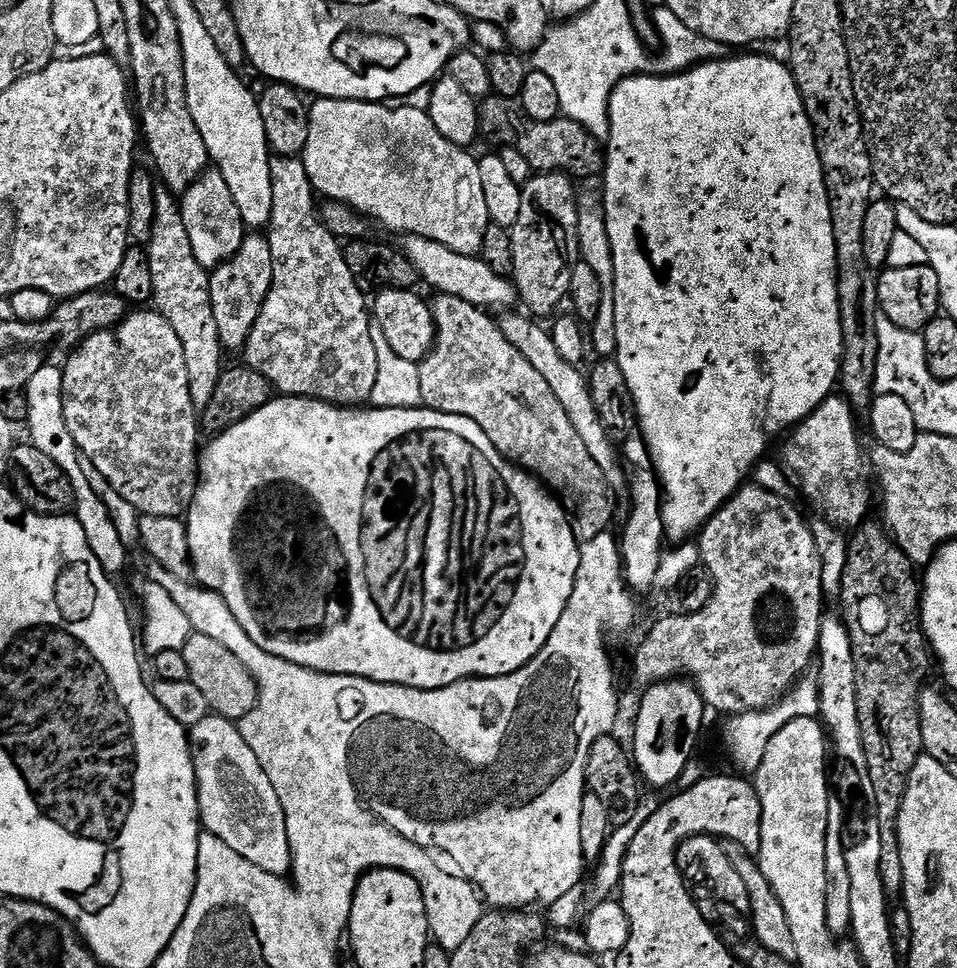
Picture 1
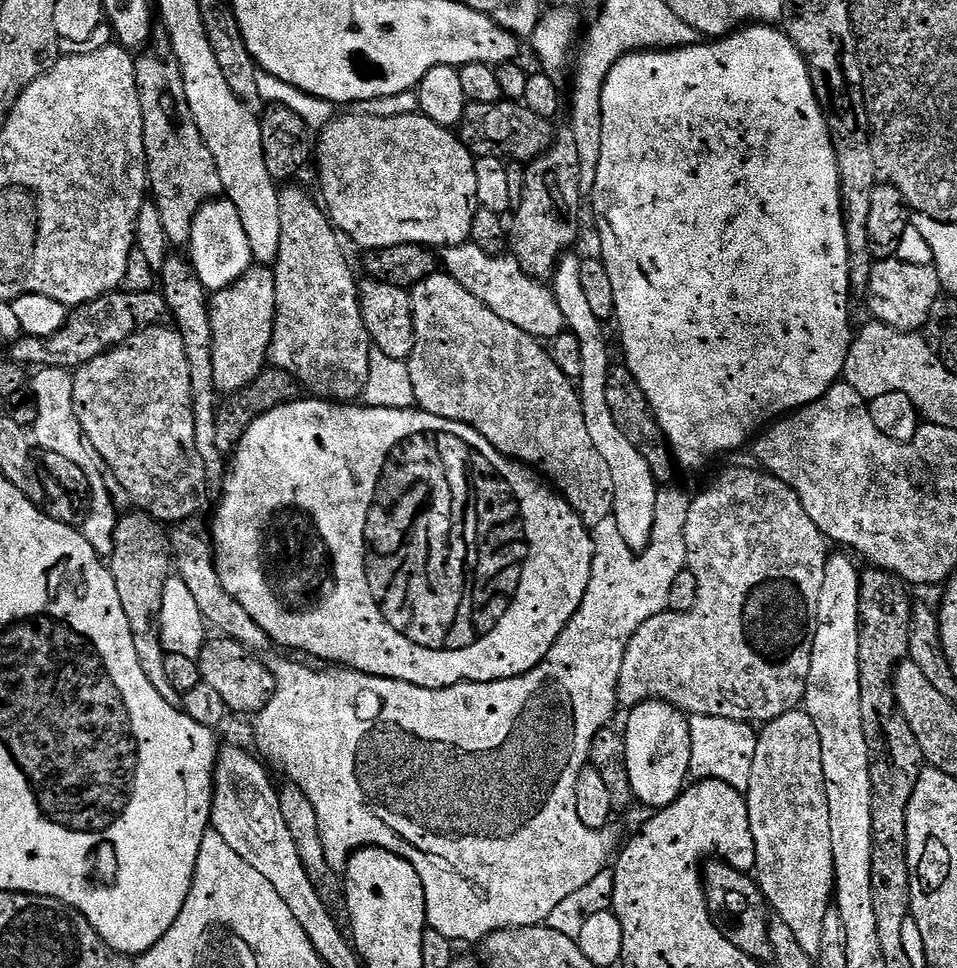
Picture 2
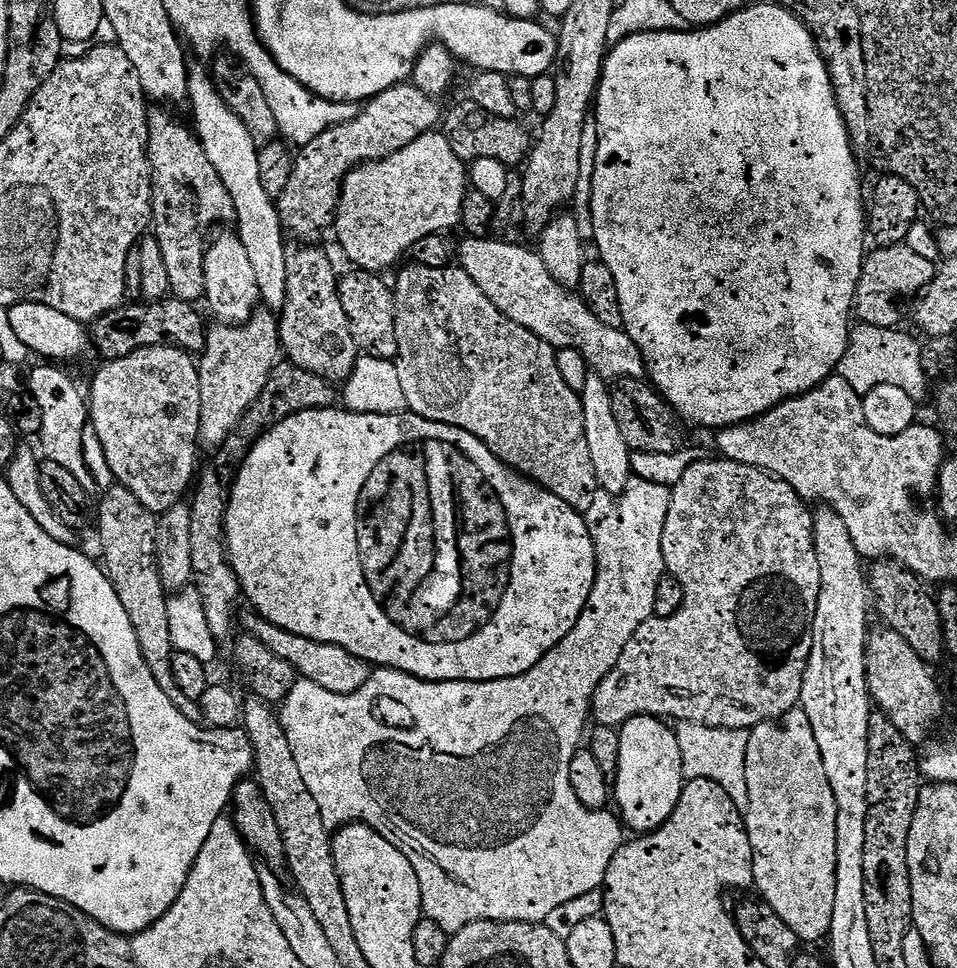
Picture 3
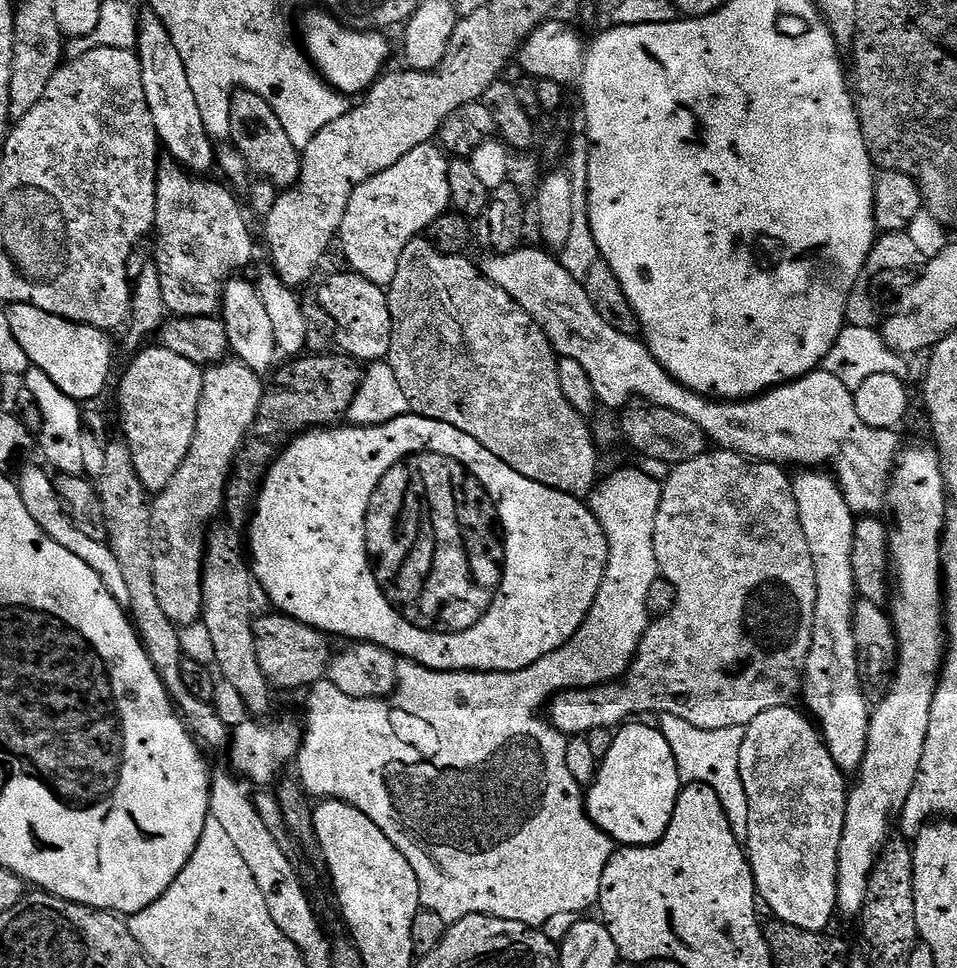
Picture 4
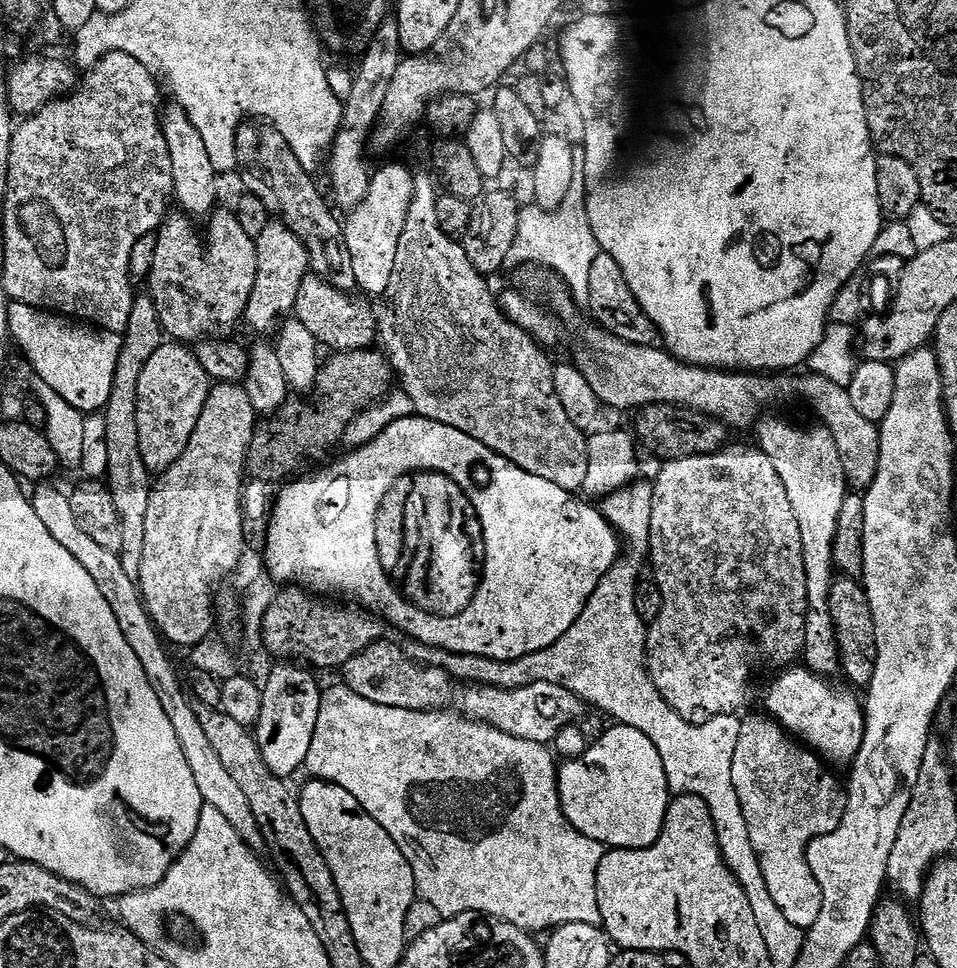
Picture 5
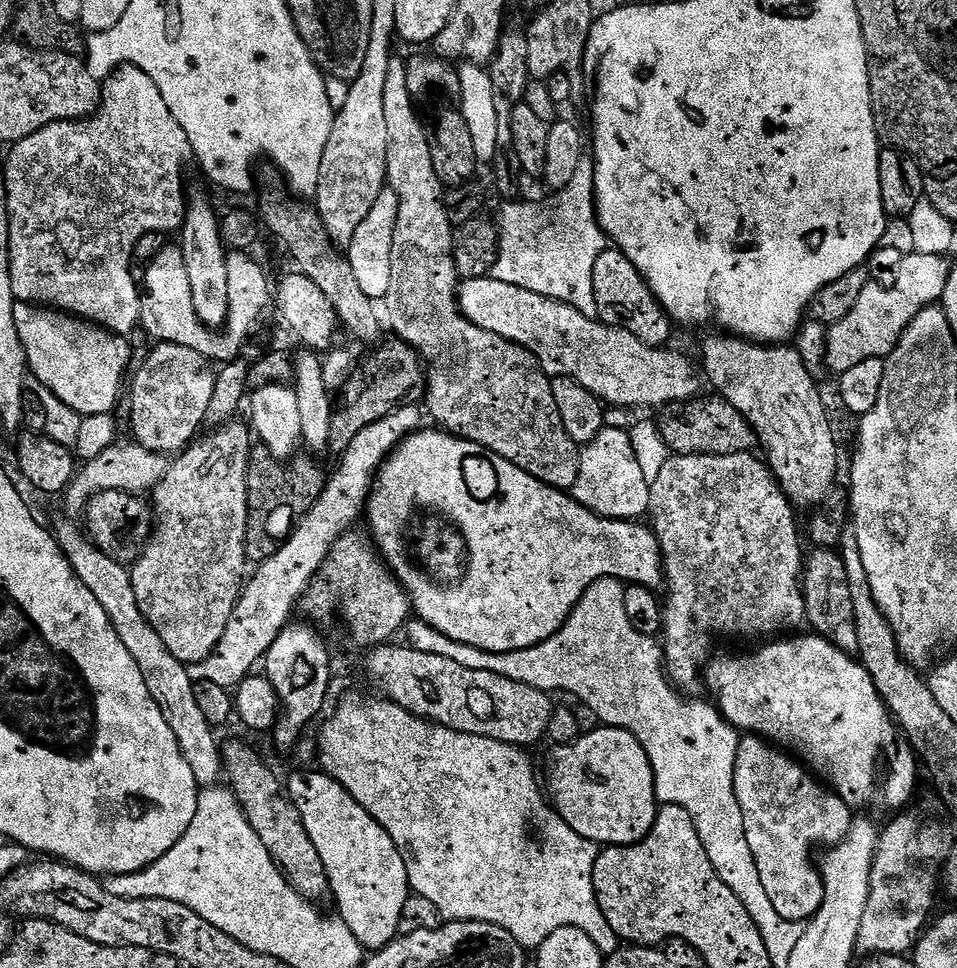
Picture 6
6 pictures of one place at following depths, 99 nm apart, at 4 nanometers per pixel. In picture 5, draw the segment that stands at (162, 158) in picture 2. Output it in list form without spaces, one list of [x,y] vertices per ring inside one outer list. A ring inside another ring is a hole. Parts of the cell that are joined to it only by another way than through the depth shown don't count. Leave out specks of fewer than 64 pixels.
[[[176,210],[165,219],[155,233],[157,246],[154,251],[153,266],[146,281],[147,295],[151,296],[158,318],[164,327],[165,337],[176,342],[197,342],[228,338],[244,318],[244,311],[250,302],[250,290],[258,278],[258,250],[255,239],[242,230],[235,211],[216,210],[207,217],[208,237],[204,244],[196,233],[193,217]]]

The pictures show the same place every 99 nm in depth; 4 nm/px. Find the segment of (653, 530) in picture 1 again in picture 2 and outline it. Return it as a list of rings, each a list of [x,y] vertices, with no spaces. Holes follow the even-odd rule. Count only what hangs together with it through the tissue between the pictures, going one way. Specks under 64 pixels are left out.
[[[566,254],[556,263],[556,273],[552,275],[550,287],[556,295],[558,310],[562,310],[562,318],[567,331],[575,334],[582,350],[582,378],[578,382],[578,391],[582,402],[582,414],[586,418],[586,430],[590,430],[590,438],[594,441],[598,454],[602,454],[602,458],[606,458],[606,466],[610,466],[610,478],[614,482],[611,519],[616,521],[628,549],[639,554],[645,552],[652,541],[654,518],[656,517],[656,493],[658,491],[656,476],[652,473],[647,458],[640,453],[643,451],[637,444],[630,442],[630,438],[626,438],[626,434],[622,434],[622,430],[618,430],[618,426],[614,422],[614,414],[610,414],[610,405],[606,403],[606,382],[608,381],[608,371],[614,367],[614,360],[608,357],[608,344],[604,341],[605,325],[598,318],[594,318],[594,313],[590,311],[590,305],[586,299],[584,287],[582,287],[581,257],[572,255]]]

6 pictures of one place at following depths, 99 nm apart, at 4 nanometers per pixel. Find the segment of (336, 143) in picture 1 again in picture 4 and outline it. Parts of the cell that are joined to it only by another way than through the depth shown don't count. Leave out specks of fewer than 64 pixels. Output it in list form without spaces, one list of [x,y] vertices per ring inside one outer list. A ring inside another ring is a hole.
[[[429,142],[410,150],[390,170],[382,170],[354,190],[338,237],[351,271],[381,286],[392,283],[402,250],[410,241],[423,237],[429,226],[449,211],[452,199],[448,162],[443,147]]]

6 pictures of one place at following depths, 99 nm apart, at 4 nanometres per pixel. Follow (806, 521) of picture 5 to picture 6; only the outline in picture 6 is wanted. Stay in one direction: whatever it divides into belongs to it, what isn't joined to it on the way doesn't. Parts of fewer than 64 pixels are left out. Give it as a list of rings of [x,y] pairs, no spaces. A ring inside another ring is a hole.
[[[719,335],[706,337],[700,348],[700,356],[704,359],[702,372],[707,383],[709,380],[716,387],[713,389],[728,400],[734,410],[741,412],[746,422],[750,422],[750,426],[756,431],[759,447],[764,447],[763,455],[772,475],[793,505],[819,505],[827,501],[828,491],[831,490],[832,483],[836,480],[836,471],[840,468],[840,448],[836,445],[836,432],[832,429],[824,396],[816,385],[817,377],[804,365],[795,347],[784,344],[753,344],[742,336]]]

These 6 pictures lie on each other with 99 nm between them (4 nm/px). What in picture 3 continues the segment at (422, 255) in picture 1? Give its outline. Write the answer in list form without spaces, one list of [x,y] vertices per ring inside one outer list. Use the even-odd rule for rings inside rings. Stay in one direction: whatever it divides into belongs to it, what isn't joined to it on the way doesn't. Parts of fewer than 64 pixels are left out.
[[[468,236],[464,240],[461,239],[458,244],[458,264],[466,274],[470,274],[470,278],[474,278],[474,282],[478,282],[478,290],[482,290],[482,294],[486,294],[486,298],[490,298],[490,302],[494,302],[494,306],[498,306],[498,310],[502,310],[502,314],[510,318],[510,322],[526,326],[530,334],[538,334],[542,342],[546,342],[554,349],[578,350],[578,354],[586,358],[589,369],[603,380],[615,382],[645,379],[644,359],[638,346],[634,346],[634,342],[624,333],[623,328],[602,326],[602,322],[598,322],[598,318],[590,314],[590,310],[575,291],[556,282],[550,270],[546,270],[546,262],[542,262],[539,251],[532,249],[531,252],[520,244],[507,244],[504,240],[492,239],[488,236]]]

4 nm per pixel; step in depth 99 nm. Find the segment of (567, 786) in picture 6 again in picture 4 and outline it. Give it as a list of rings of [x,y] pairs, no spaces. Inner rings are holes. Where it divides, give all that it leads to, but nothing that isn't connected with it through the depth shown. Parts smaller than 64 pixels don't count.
[[[625,723],[613,735],[610,750],[586,788],[588,817],[620,846],[657,844],[670,826],[682,787],[673,741],[648,724],[636,723]]]

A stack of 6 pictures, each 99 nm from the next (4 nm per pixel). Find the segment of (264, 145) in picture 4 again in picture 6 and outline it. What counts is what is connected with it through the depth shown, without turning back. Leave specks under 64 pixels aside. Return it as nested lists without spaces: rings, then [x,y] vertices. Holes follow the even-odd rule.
[[[261,167],[258,172],[259,187],[260,184],[264,187],[264,193],[260,196],[260,208],[258,207],[263,227],[267,231],[269,228],[288,247],[288,252],[296,263],[293,265],[298,271],[306,278],[310,278],[310,282],[314,282],[314,286],[318,286],[318,290],[322,290],[326,298],[330,298],[330,306],[334,306],[336,319],[342,325],[343,331],[345,328],[360,344],[379,345],[382,340],[380,337],[382,320],[381,317],[380,320],[376,317],[377,305],[370,298],[366,298],[366,294],[358,286],[358,281],[354,278],[354,270],[350,270],[347,255],[337,248],[330,234],[326,234],[326,226],[315,207],[303,199],[289,195],[285,191],[286,181],[280,175],[279,168],[267,167],[264,169]]]

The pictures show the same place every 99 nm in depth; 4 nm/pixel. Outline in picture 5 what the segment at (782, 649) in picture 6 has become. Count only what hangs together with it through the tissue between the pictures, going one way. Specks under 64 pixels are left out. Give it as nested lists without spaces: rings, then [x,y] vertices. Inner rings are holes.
[[[793,666],[781,671],[780,676],[768,688],[764,696],[767,715],[771,716],[777,724],[784,727],[785,732],[799,738],[813,752],[819,754],[829,765],[851,765],[858,754],[864,737],[864,705],[861,697],[847,692],[844,688],[835,688],[831,679],[825,678],[818,672],[813,672],[807,666]]]

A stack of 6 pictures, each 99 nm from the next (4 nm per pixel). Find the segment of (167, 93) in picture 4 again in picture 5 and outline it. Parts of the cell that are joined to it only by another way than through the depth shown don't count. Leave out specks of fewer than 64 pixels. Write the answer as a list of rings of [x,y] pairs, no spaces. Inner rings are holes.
[[[175,102],[169,103],[169,105],[168,109],[167,107],[163,109],[162,123],[166,150],[170,150],[174,200],[179,211],[183,212],[185,216],[204,218],[217,207],[216,180],[218,180],[218,174],[210,162],[210,154],[206,151],[206,145],[202,143],[202,134],[198,134],[198,130],[194,130],[194,122],[190,122],[186,110],[182,110]]]

